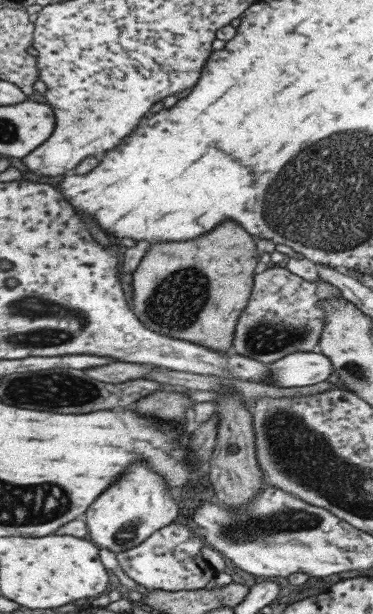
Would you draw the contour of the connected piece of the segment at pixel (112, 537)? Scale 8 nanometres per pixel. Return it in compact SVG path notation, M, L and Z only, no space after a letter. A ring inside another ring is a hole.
M138 462L112 486L112 490L108 490L108 494L104 494L104 498L100 498L100 502L96 502L96 506L92 506L92 510L88 510L84 520L86 538L114 554L130 550L159 528L172 523L179 511L175 503L176 499L166 494L160 478Z

